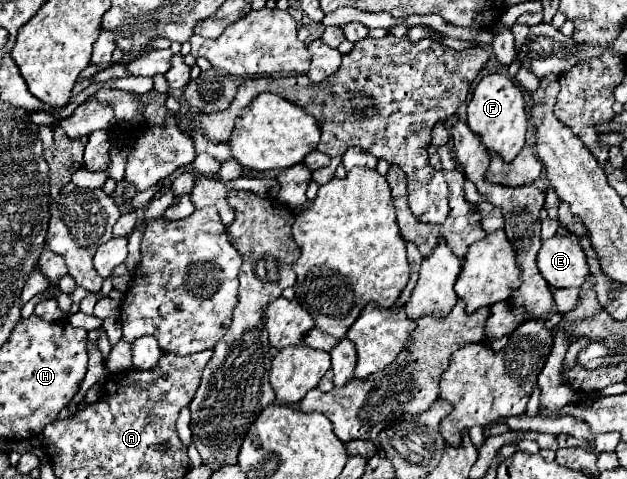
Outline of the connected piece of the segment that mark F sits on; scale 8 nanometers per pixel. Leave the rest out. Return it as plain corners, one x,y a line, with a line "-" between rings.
499,73
485,75
477,83
473,97
467,105
467,125
475,135
479,135
481,143
489,151
501,155
505,161
513,161
521,151
521,147
525,145
525,133
529,125
523,91
507,75
499,75

